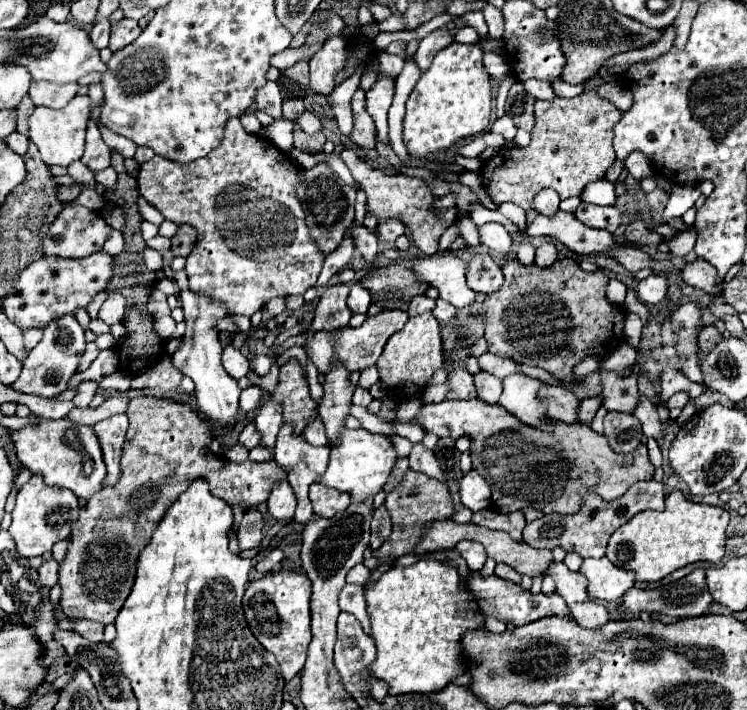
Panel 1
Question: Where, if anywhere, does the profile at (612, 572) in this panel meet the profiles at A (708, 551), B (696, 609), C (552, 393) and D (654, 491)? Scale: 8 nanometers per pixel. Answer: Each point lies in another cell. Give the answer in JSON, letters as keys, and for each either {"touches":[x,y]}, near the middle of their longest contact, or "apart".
{"A":{"touches":[620,567]},"B":{"touches":[623,595]},"C":"apart","D":{"touches":[594,557]}}

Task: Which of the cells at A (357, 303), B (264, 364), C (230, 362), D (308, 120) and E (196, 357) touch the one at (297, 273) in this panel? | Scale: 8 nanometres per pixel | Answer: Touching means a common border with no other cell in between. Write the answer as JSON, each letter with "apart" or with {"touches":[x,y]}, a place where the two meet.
{"A":"apart","B":"apart","C":"apart","D":"apart","E":{"touches":[210,296]}}

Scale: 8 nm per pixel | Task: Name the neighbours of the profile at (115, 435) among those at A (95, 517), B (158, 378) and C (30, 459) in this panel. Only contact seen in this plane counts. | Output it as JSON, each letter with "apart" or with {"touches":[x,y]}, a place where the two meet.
{"A":{"touches":[121,454]},"B":"apart","C":{"touches":[102,455]}}

